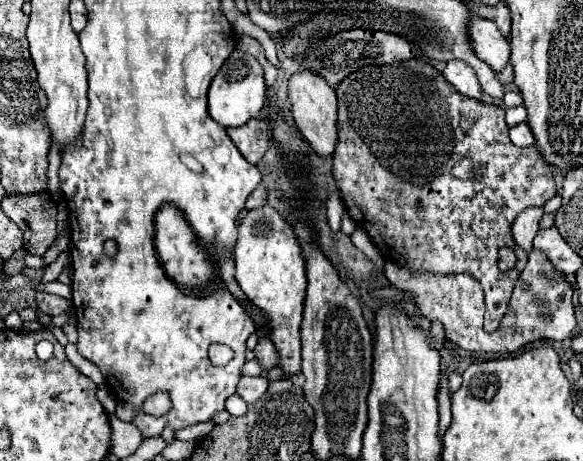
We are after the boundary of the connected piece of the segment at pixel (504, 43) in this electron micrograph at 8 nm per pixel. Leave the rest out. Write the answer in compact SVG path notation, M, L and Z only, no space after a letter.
M472 17L472 47L476 55L486 61L494 71L502 71L510 63L510 41L498 31L498 27L480 17Z

